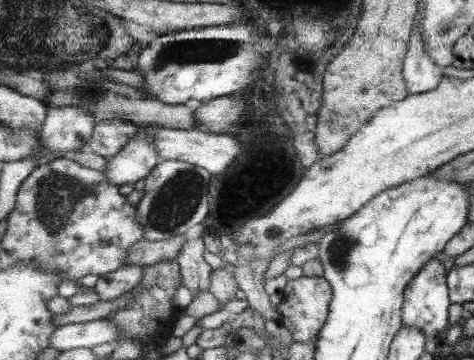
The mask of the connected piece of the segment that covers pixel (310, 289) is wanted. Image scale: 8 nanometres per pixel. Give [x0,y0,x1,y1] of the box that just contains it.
[275,277,332,342]

